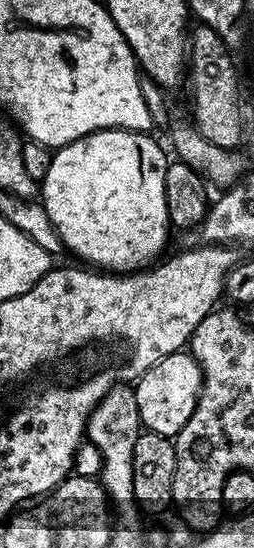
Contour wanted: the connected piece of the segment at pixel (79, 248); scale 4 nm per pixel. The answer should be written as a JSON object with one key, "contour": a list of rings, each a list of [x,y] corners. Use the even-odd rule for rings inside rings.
{"contour":[[[96,130],[54,153],[51,168],[47,168],[47,176],[39,183],[39,198],[47,216],[51,216],[51,224],[55,224],[66,251],[70,255],[78,254],[85,261],[82,263],[128,274],[140,271],[146,264],[156,263],[166,253],[165,241],[169,238],[171,227],[165,173],[170,159],[165,158],[160,144],[149,137],[153,136],[136,130]]]}

